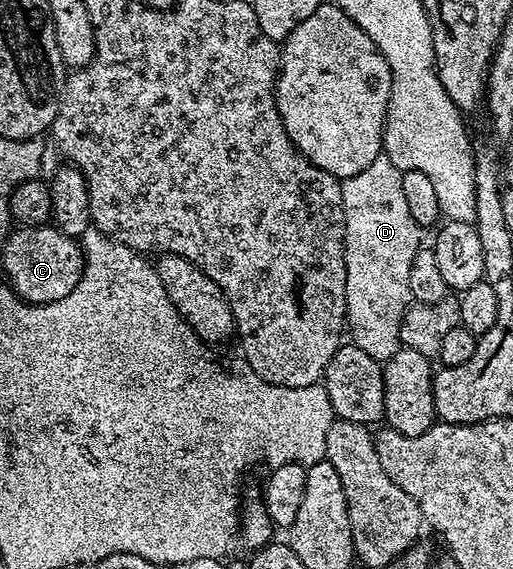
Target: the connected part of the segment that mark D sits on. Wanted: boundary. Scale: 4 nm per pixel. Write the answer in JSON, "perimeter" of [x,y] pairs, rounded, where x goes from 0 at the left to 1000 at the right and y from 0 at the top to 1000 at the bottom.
{"perimeter":[[[739,272],[731,278],[731,285],[723,285],[723,292],[715,292],[715,299],[700,299],[700,306],[690,309],[674,309],[665,316],[665,332],[669,334],[669,362],[673,364],[673,466],[676,467],[676,569],[684,578],[684,598],[700,608],[700,615],[715,615],[715,622],[723,622],[723,629],[739,634],[752,634],[764,629],[772,619],[786,608],[778,594],[778,573],[786,566],[786,552],[789,543],[801,533],[797,517],[797,490],[801,489],[801,460],[809,453],[813,438],[823,434],[825,415],[823,402],[813,399],[809,383],[801,383],[801,369],[793,369],[793,348],[786,341],[786,313],[782,311],[782,297],[770,292],[770,285],[762,285],[762,278],[750,272]]]}

